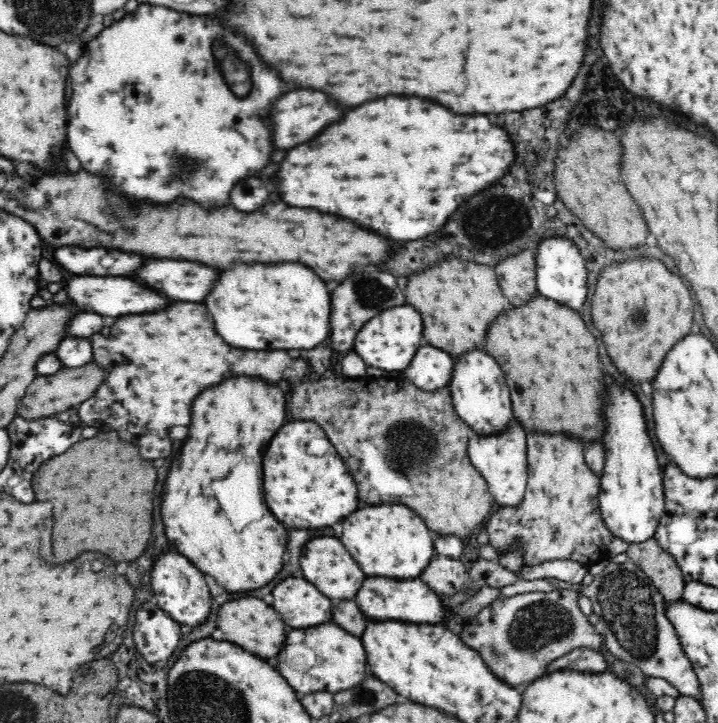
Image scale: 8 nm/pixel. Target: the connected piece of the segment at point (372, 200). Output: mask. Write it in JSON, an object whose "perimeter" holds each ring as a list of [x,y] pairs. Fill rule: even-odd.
{"perimeter":[[[386,96],[358,106],[312,142],[290,150],[278,176],[280,192],[290,206],[340,214],[394,240],[420,240],[440,232],[464,202],[492,188],[514,162],[516,148],[508,130],[492,124],[486,114],[462,116],[418,96]]]}

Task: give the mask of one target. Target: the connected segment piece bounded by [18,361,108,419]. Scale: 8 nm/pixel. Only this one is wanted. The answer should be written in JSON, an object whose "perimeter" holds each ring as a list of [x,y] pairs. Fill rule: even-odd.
{"perimeter":[[[92,361],[79,367],[62,367],[53,375],[39,375],[28,387],[20,402],[18,413],[26,419],[38,419],[43,416],[58,414],[70,407],[78,407],[86,399],[94,396],[96,390],[106,382],[106,378],[108,378],[108,370]]]}

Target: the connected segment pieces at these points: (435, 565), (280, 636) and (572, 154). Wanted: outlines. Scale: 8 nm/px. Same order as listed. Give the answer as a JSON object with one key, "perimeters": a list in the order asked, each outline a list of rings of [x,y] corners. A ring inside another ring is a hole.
{"perimeters":[[[[436,555],[422,572],[421,580],[440,595],[454,595],[463,590],[468,580],[466,566],[460,560]]],[[[249,595],[238,597],[235,601],[221,606],[217,615],[217,626],[224,632],[228,641],[238,644],[242,649],[265,661],[279,658],[289,632],[286,630],[287,624],[272,607],[270,600],[256,600]]],[[[582,128],[569,141],[569,149],[558,148],[552,183],[564,206],[612,250],[636,250],[646,245],[648,225],[641,210],[622,182],[624,146],[600,128]]]]}

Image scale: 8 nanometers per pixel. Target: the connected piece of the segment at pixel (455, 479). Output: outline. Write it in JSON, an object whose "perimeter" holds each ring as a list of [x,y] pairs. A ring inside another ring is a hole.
{"perimeter":[[[364,375],[362,378],[356,380],[348,380],[344,378],[329,378],[318,381],[312,380],[306,382],[306,384],[300,384],[298,388],[293,388],[293,394],[291,396],[292,402],[290,402],[290,412],[296,418],[300,420],[309,420],[317,422],[326,432],[326,436],[330,438],[330,442],[336,448],[338,456],[344,460],[344,464],[348,464],[348,470],[352,472],[352,478],[356,480],[356,488],[358,488],[358,494],[360,494],[360,500],[368,506],[372,504],[404,504],[411,508],[416,515],[419,515],[428,526],[428,529],[436,536],[440,537],[458,537],[465,541],[470,540],[470,536],[473,532],[476,532],[494,508],[494,502],[492,494],[490,494],[487,482],[476,472],[476,469],[469,461],[468,454],[468,442],[473,430],[457,415],[455,406],[453,405],[452,395],[449,388],[442,388],[442,390],[436,390],[436,392],[426,392],[421,388],[418,388],[416,384],[412,383],[408,378],[390,379],[390,378],[371,378]]]}

